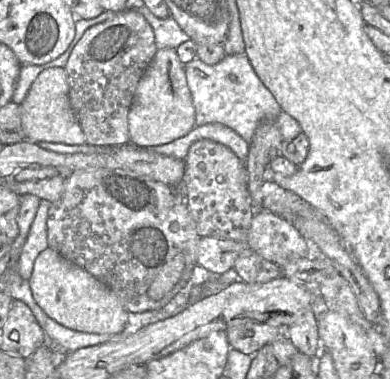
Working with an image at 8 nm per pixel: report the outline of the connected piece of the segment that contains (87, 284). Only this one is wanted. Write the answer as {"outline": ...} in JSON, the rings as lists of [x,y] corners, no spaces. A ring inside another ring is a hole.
{"outline":[[[50,247],[37,256],[29,286],[35,302],[46,315],[71,330],[117,335],[134,326],[132,315],[107,285]]]}

